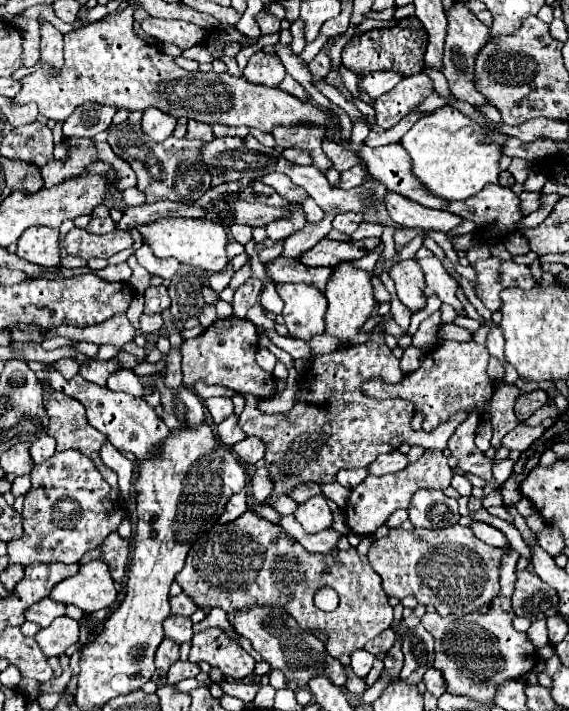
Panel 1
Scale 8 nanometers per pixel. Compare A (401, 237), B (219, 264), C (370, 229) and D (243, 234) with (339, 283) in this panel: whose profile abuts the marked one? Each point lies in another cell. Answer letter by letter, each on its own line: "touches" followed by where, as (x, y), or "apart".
A: apart
B: apart
C: apart
D: apart

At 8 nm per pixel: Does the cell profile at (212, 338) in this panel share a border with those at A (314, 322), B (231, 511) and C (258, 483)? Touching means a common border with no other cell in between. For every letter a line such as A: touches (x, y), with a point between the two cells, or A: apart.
A: apart
B: apart
C: apart

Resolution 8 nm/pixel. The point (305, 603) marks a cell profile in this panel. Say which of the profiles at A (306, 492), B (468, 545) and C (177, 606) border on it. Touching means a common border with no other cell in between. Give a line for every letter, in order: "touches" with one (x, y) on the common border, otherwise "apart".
A: apart
B: touches (378, 575)
C: touches (190, 598)

